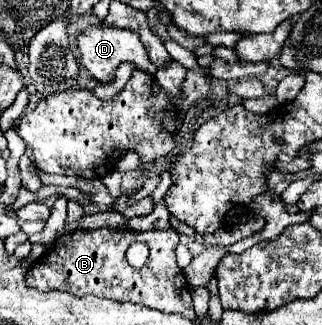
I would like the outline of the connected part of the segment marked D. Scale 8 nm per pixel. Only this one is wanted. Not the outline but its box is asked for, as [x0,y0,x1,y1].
[77,24,157,84]

